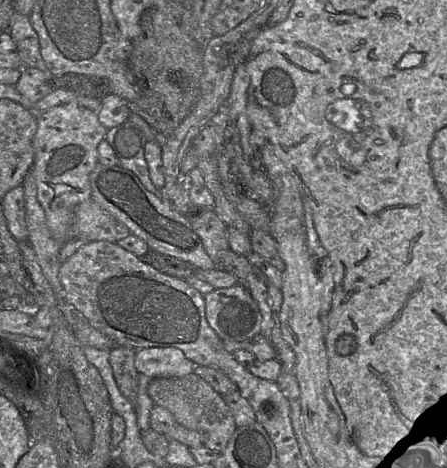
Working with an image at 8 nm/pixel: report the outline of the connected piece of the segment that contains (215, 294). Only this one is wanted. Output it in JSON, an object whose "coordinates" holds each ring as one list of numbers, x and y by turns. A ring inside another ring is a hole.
{"coordinates":[[246,286,214,289,204,297,207,322,220,339,242,342,261,333,262,316]]}

